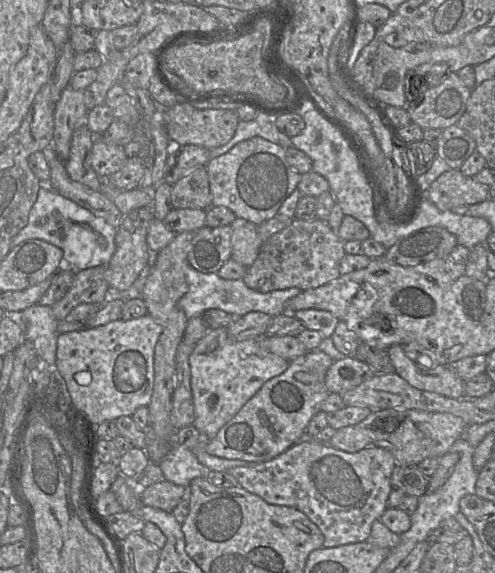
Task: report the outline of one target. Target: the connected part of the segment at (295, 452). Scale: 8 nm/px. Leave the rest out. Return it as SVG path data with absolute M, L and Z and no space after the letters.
M298 441L275 458L228 470L245 490L273 505L303 512L324 535L323 547L367 541L374 521L388 508L391 476L397 462L386 449L369 446L348 453L319 441Z

